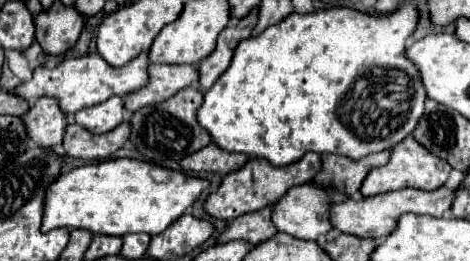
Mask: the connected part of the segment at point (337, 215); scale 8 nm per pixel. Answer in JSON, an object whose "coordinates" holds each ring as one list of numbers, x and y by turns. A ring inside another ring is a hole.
{"coordinates":[[441,187,435,191,421,191,421,189,401,189,401,191,389,191,389,193,379,193,373,197,363,197,359,201,355,199,345,199,333,203,331,209,331,225,339,229,341,233,355,235,355,237,369,237,377,243,381,243,387,233,391,233,397,225,397,217,403,213,415,213,415,215,433,215,433,217,443,217,449,211,451,205,451,193,449,189]]}

